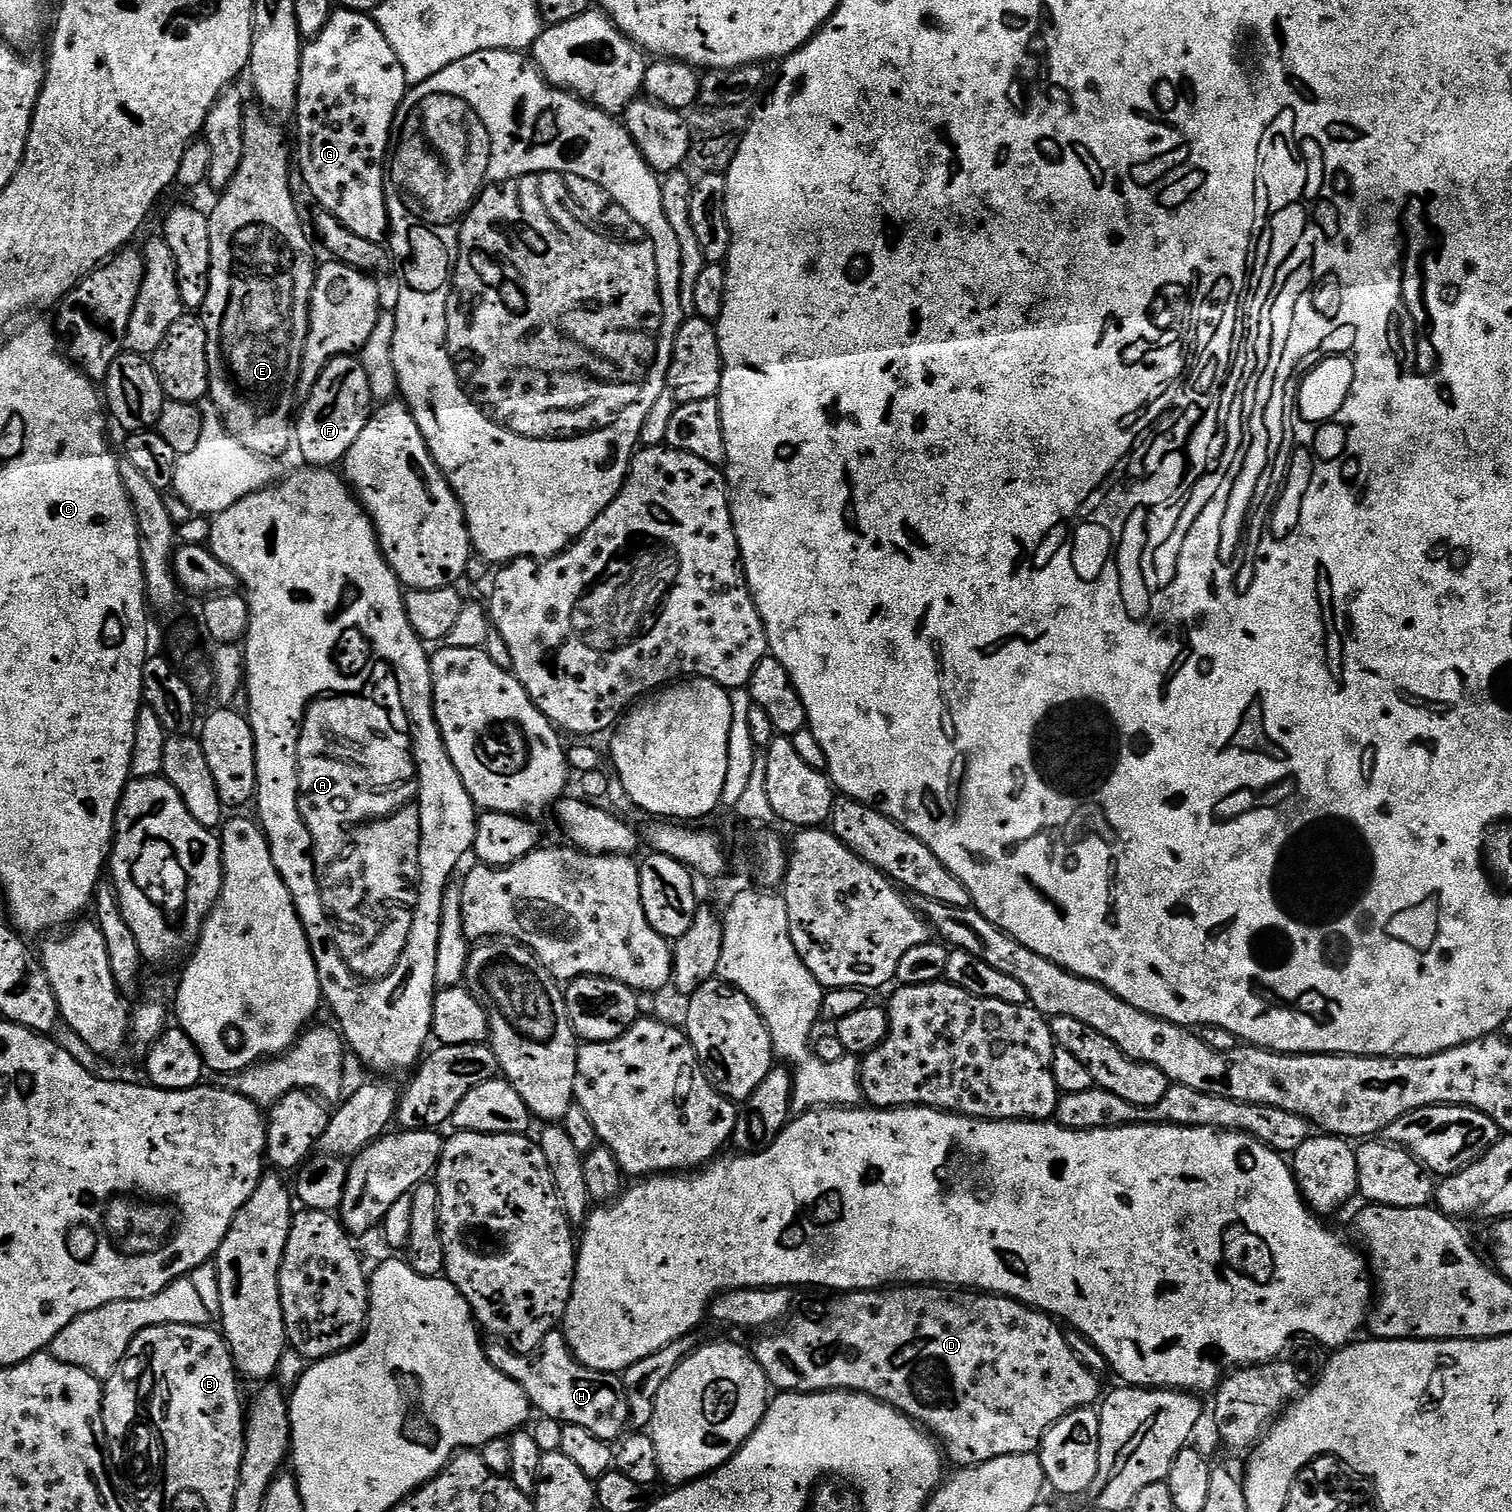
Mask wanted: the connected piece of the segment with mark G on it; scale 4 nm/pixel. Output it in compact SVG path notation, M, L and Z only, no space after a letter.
M337 7L328 19L326 26L318 35L311 37L303 45L302 66L300 67L300 85L298 86L298 98L296 99L296 132L300 135L300 160L298 156L298 172L304 175L304 184L312 191L314 199L320 203L319 207L325 212L334 214L358 238L366 238L370 242L383 245L390 232L388 223L388 197L386 195L386 161L390 156L392 143L392 127L396 121L398 110L404 101L404 95L408 93L409 83L406 78L406 70L402 70L402 62L398 62L398 54L386 42L386 34L377 26L375 19L367 12L356 12L353 8Z

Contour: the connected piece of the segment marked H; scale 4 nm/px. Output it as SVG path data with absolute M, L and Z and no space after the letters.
M553 1330L533 1352L513 1352L503 1340L493 1339L487 1345L488 1361L506 1374L528 1396L533 1409L540 1408L541 1417L558 1420L561 1425L573 1424L598 1434L598 1438L616 1442L629 1427L629 1403L626 1401L624 1381L617 1373L590 1370L579 1364L568 1348L563 1331Z

